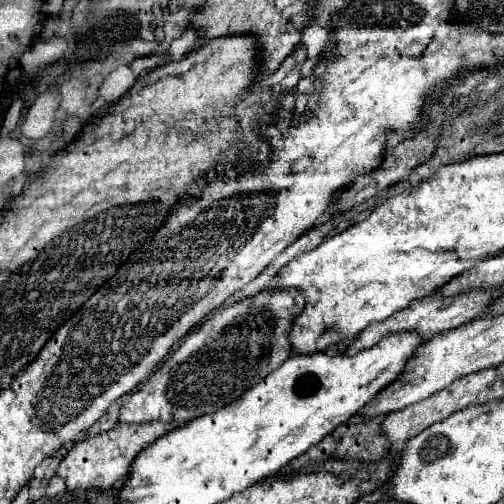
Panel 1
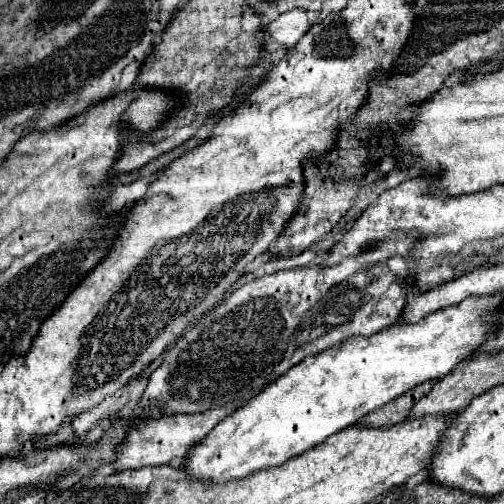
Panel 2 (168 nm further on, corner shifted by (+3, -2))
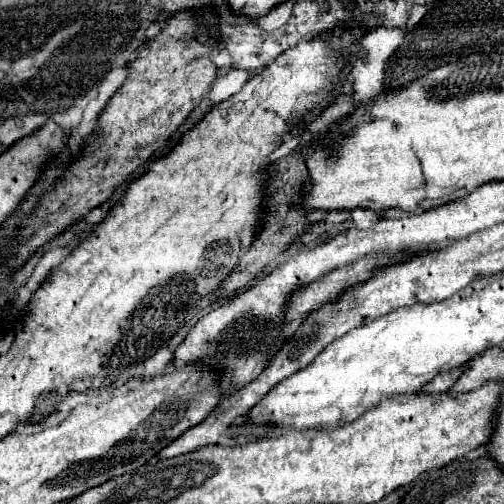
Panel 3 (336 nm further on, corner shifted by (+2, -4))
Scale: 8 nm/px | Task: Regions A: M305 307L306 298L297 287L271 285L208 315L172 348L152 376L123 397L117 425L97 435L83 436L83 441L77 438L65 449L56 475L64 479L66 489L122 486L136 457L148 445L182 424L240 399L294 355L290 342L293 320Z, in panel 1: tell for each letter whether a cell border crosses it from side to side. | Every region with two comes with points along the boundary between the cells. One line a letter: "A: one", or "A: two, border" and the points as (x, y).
A: two, border (118, 422), (177, 421), (182, 423)

